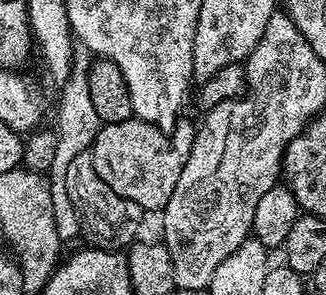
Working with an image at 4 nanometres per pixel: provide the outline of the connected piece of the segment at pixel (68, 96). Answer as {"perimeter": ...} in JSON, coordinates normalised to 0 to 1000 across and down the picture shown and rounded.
{"perimeter":[[[245,149],[227,153],[212,254],[190,281],[196,292],[175,353],[175,417],[169,417],[175,498],[166,539],[144,580],[144,607],[153,631],[156,685],[163,688],[163,749],[175,797],[190,820],[212,820],[212,814],[245,797],[239,725],[218,685],[215,661],[202,651],[206,573],[218,563],[218,546],[233,525],[270,512],[282,498],[285,475],[298,464],[298,444],[313,424],[291,380],[291,359],[282,356],[276,305],[270,302],[267,264],[282,207],[285,186],[273,163]]]}

